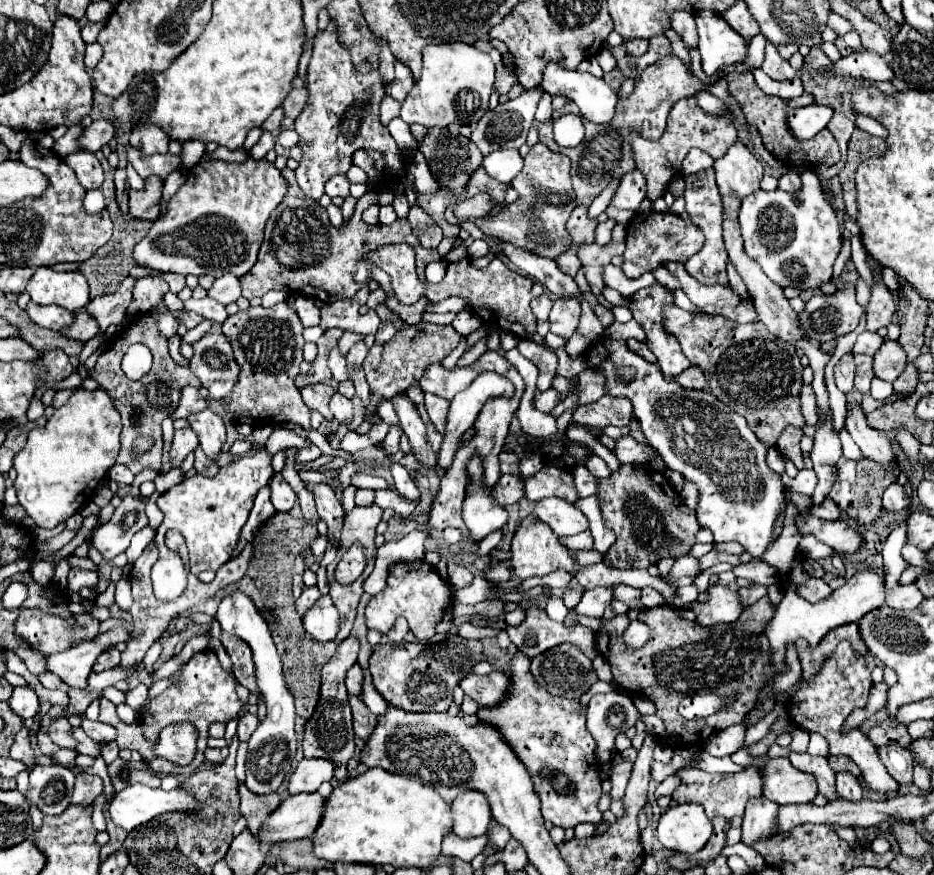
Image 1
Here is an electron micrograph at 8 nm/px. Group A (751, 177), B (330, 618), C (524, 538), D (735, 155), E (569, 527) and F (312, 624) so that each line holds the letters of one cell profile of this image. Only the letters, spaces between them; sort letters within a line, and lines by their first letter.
A D
B F
C
E

